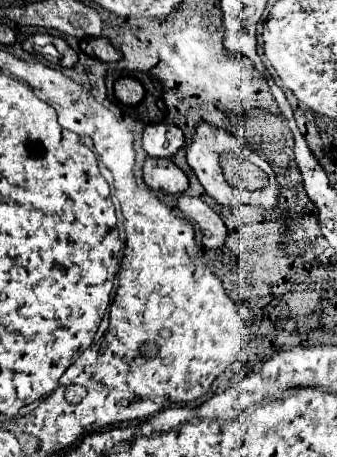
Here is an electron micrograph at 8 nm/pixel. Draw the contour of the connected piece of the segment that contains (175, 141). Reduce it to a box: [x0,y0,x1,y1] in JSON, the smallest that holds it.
[143,124,185,158]

